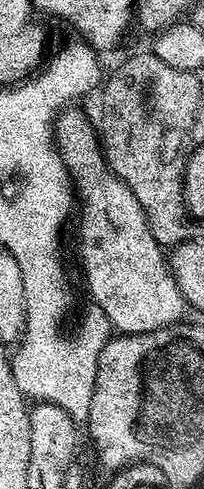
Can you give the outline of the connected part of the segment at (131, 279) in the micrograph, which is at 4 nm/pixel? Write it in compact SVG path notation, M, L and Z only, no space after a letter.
M65 109L57 114L54 138L56 150L60 152L60 160L68 171L68 178L78 200L78 211L80 207L80 263L84 266L88 291L96 302L93 304L112 322L117 332L125 335L137 335L179 323L185 318L186 304L172 275L165 248L150 233L142 205L138 205L138 197L134 197L127 185L108 170L108 165L104 162L102 140L93 120L91 123L86 112L76 110Z

